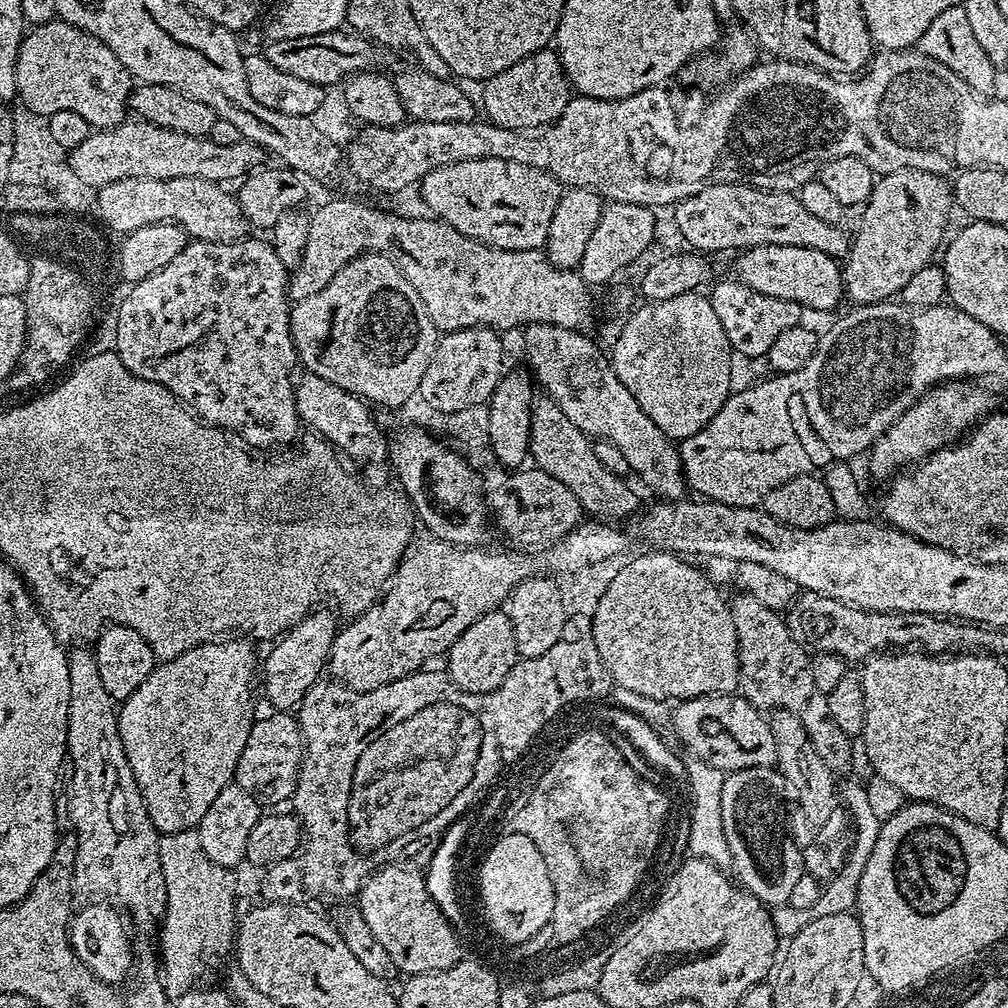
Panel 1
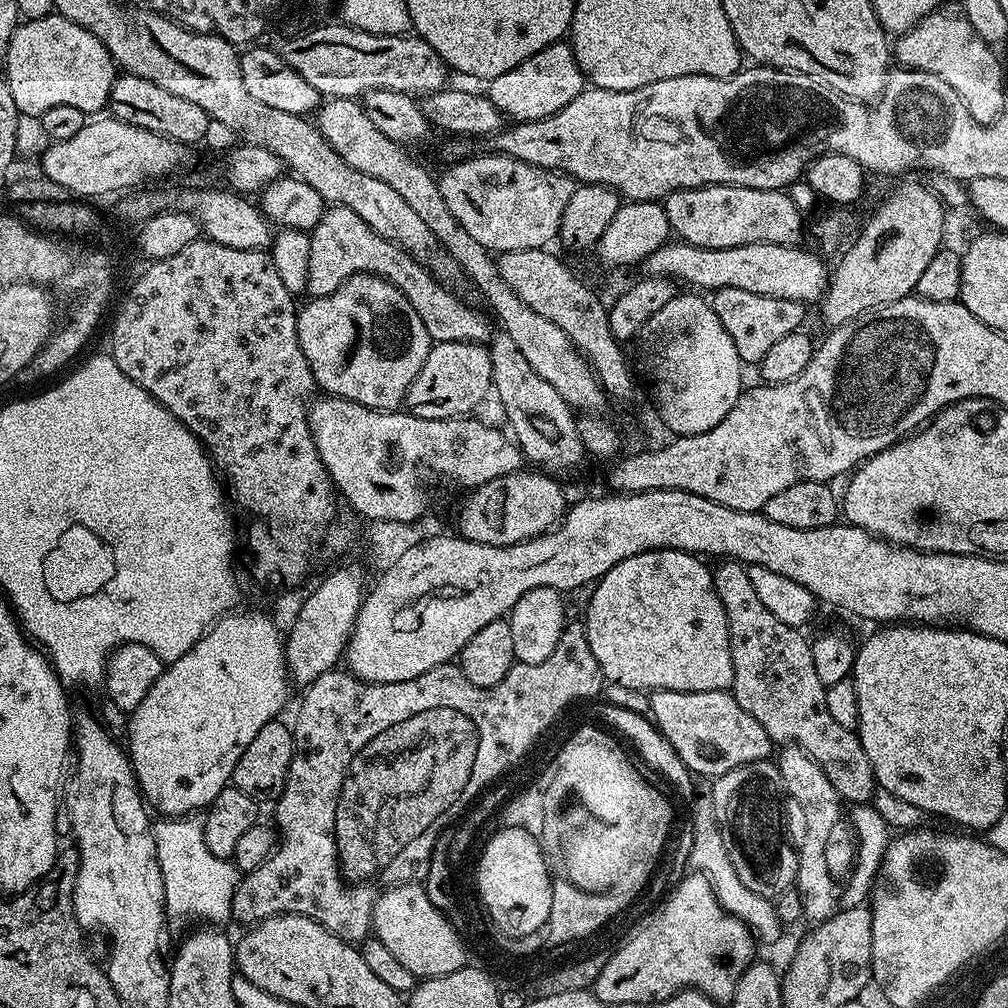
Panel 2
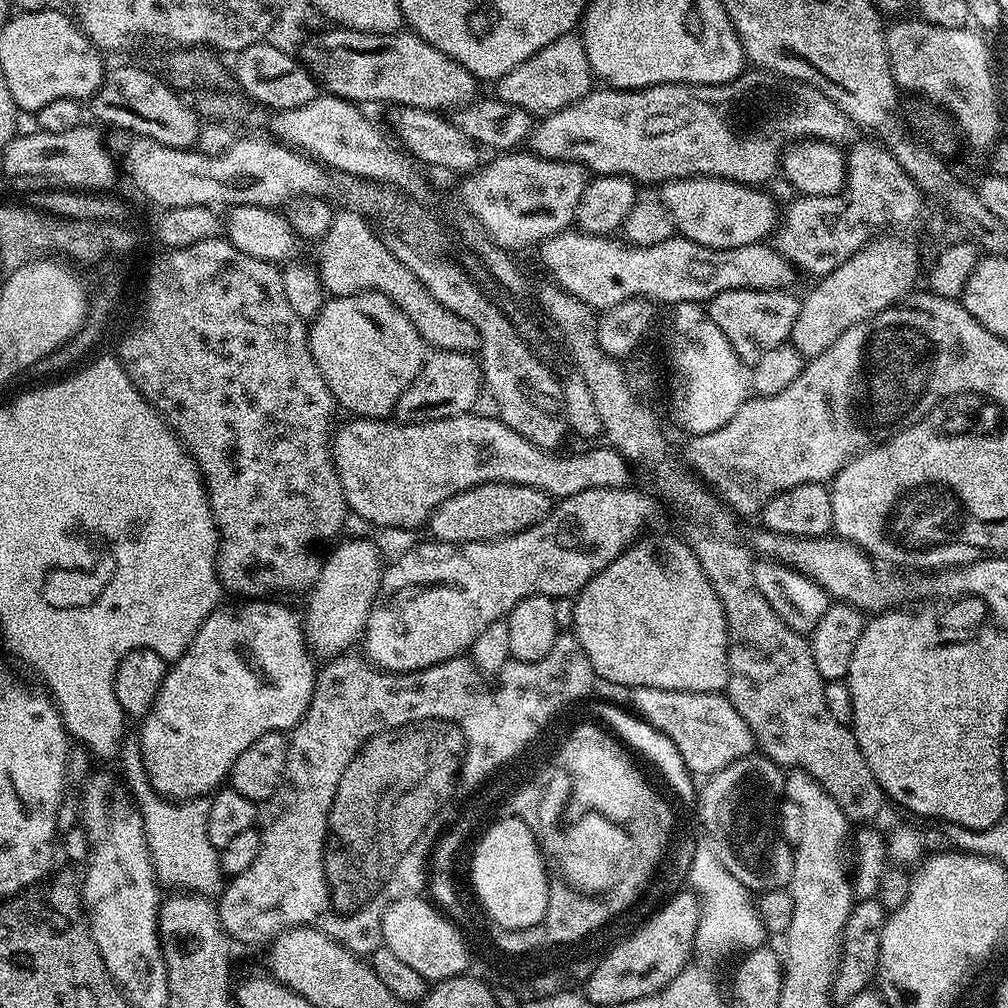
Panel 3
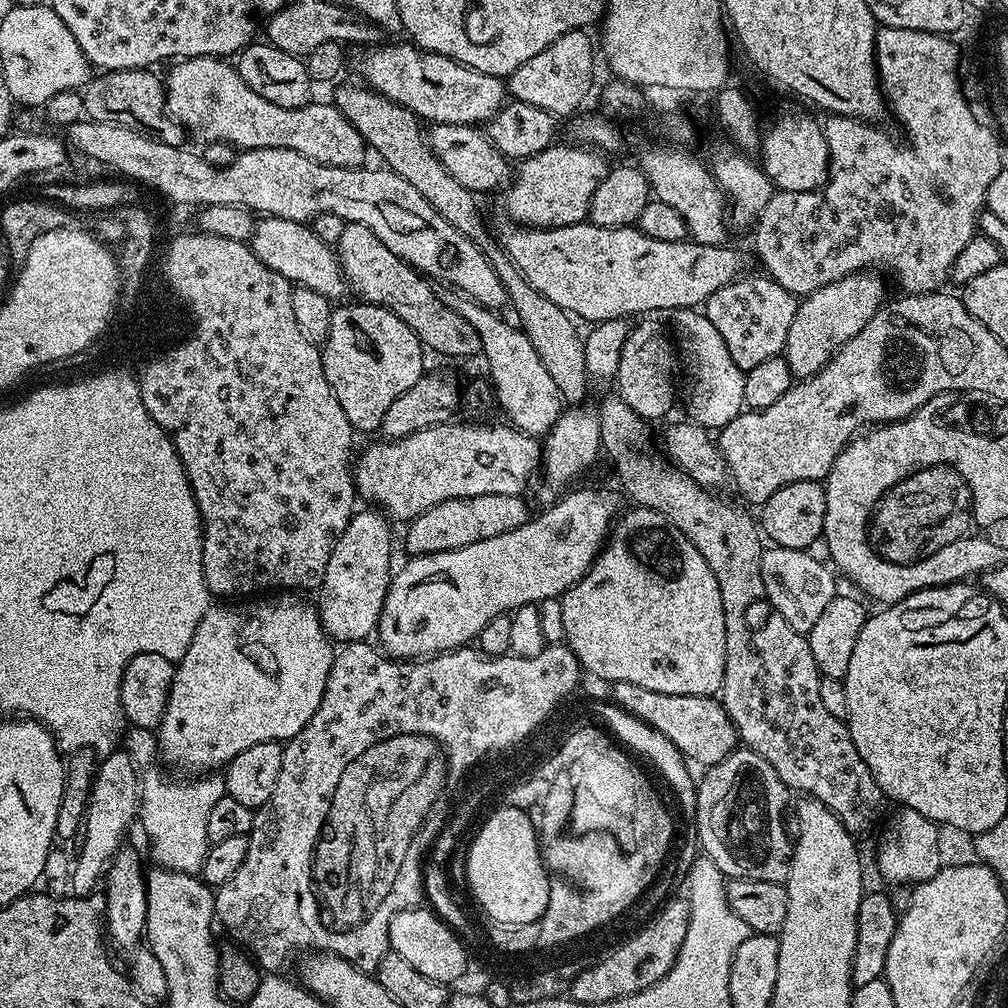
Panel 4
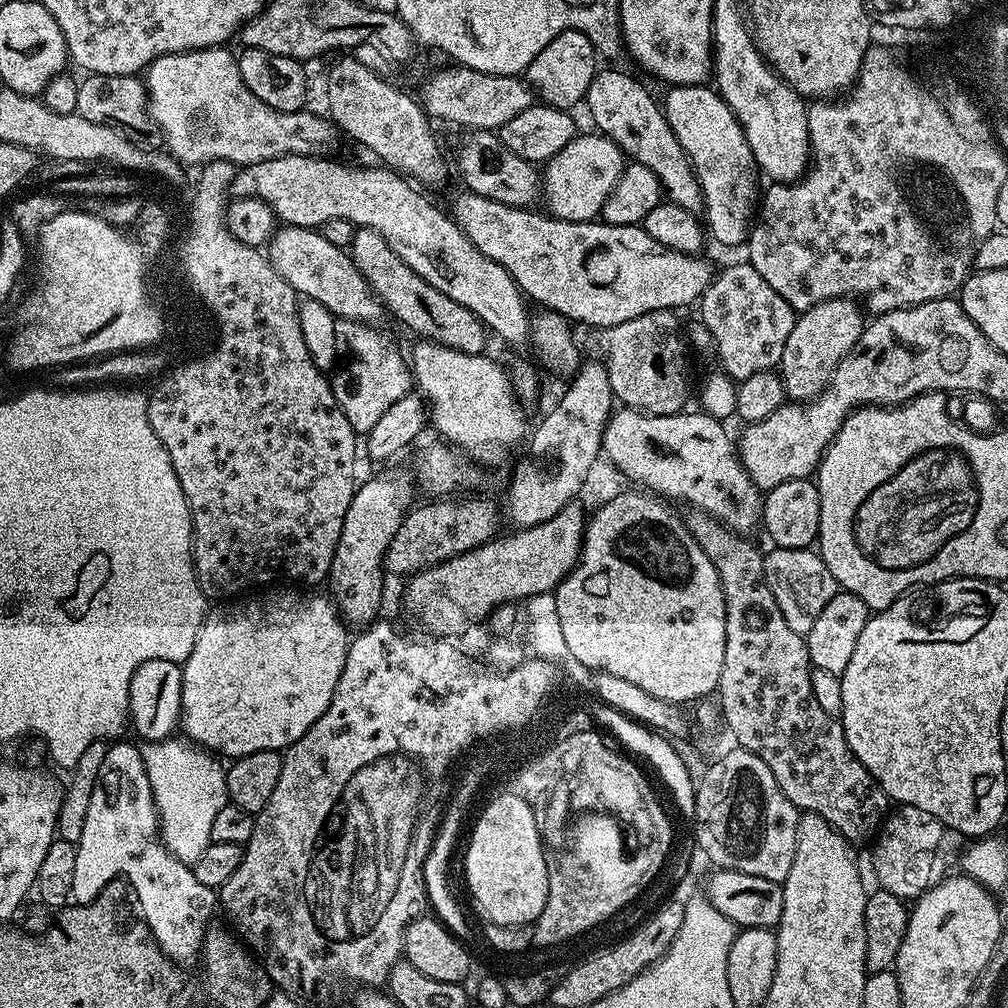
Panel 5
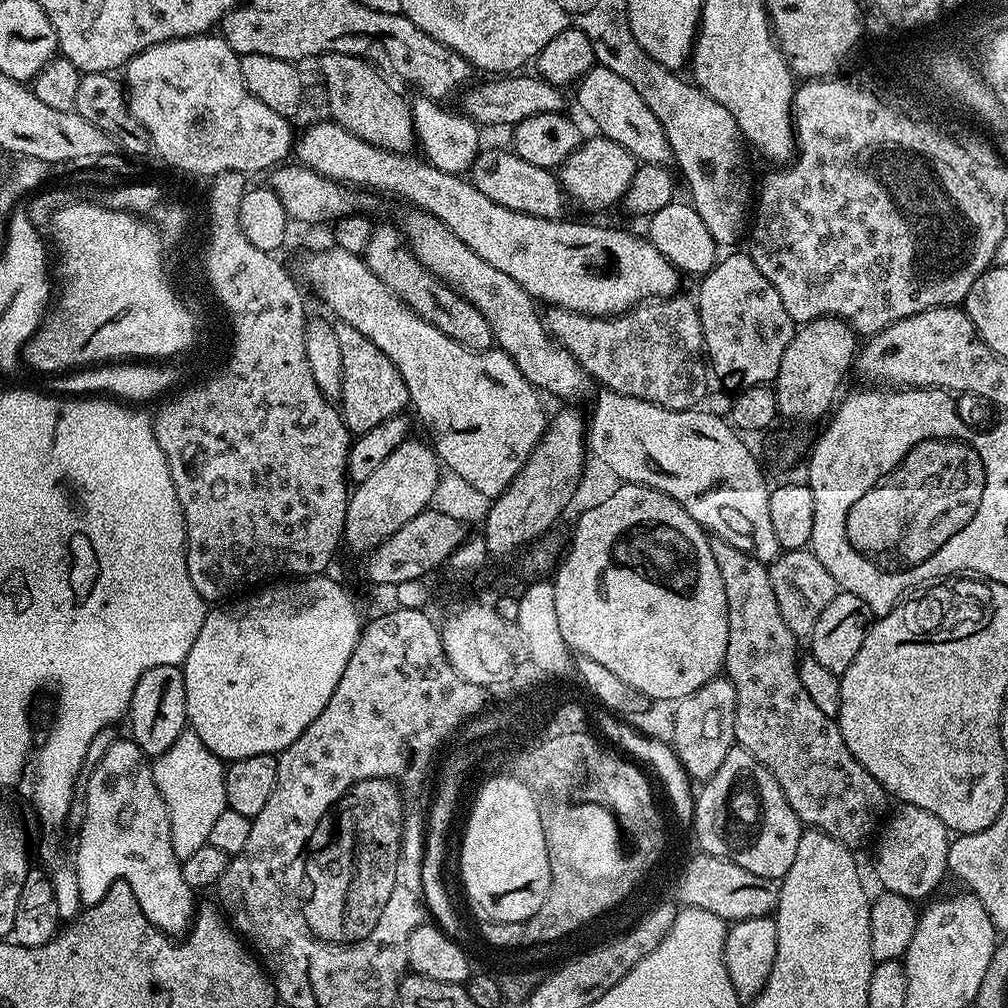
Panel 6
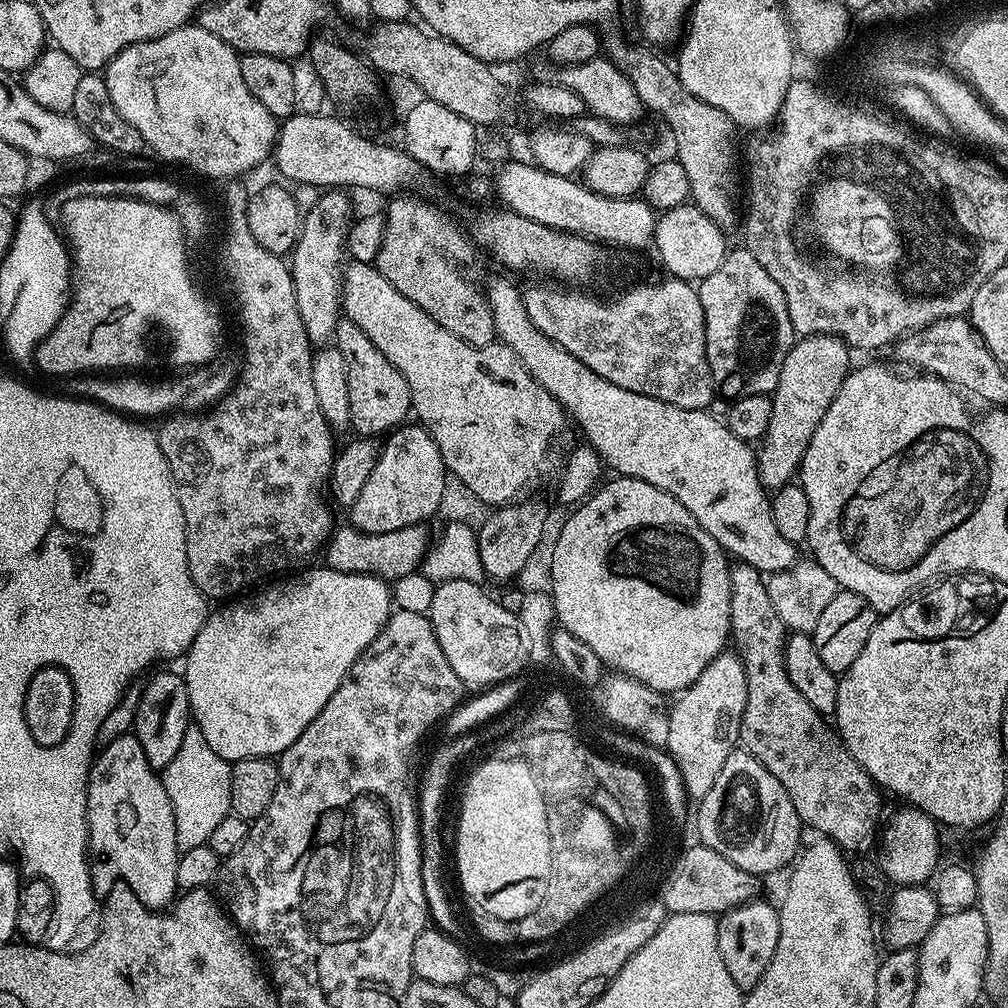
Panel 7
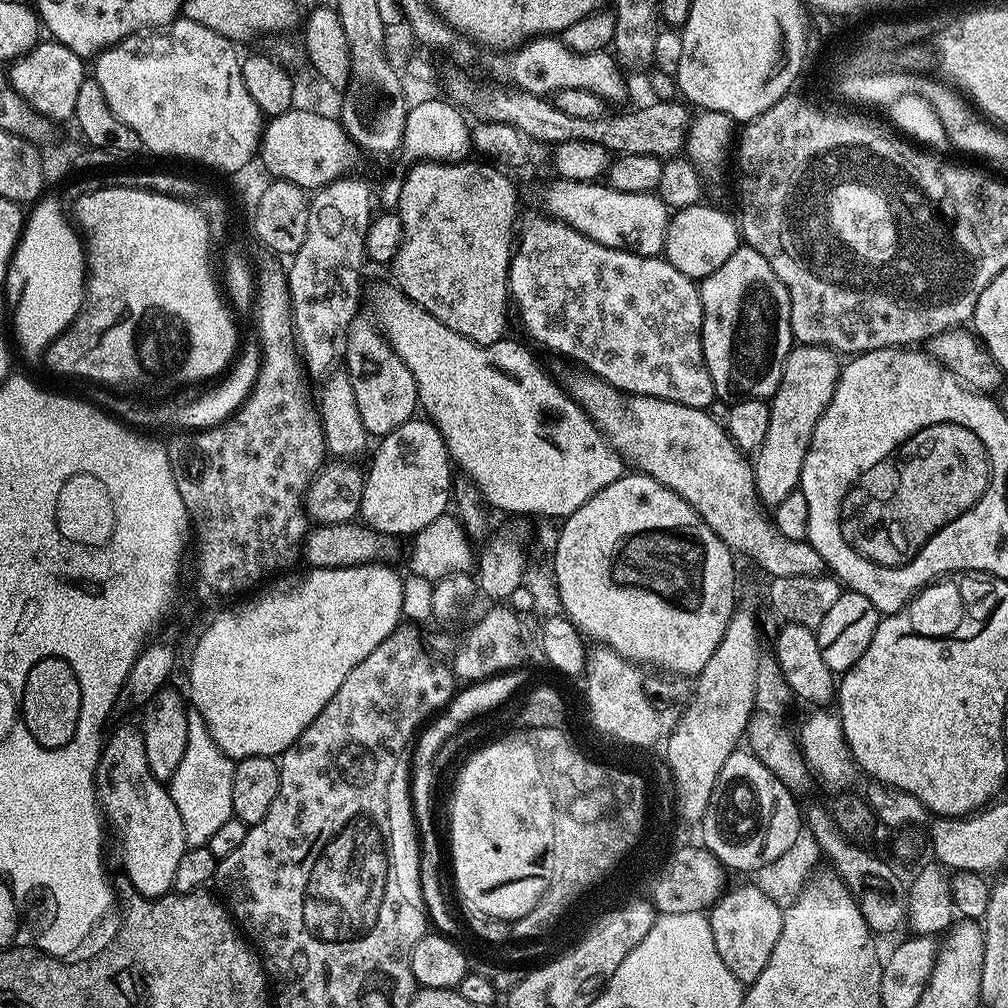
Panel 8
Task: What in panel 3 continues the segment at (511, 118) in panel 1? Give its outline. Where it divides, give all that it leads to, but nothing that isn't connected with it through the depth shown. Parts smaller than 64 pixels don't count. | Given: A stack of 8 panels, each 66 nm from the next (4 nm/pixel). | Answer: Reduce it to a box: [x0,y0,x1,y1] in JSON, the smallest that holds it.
[494,34,594,118]

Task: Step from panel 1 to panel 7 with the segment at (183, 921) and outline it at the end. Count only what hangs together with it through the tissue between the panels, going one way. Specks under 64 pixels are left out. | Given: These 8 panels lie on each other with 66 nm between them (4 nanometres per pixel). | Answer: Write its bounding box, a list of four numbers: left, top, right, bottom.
[162,726,232,850]

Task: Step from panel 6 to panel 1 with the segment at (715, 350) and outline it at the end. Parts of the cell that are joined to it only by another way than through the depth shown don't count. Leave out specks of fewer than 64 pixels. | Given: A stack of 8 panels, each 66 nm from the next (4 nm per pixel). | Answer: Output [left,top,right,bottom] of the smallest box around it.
[707,278,802,357]

